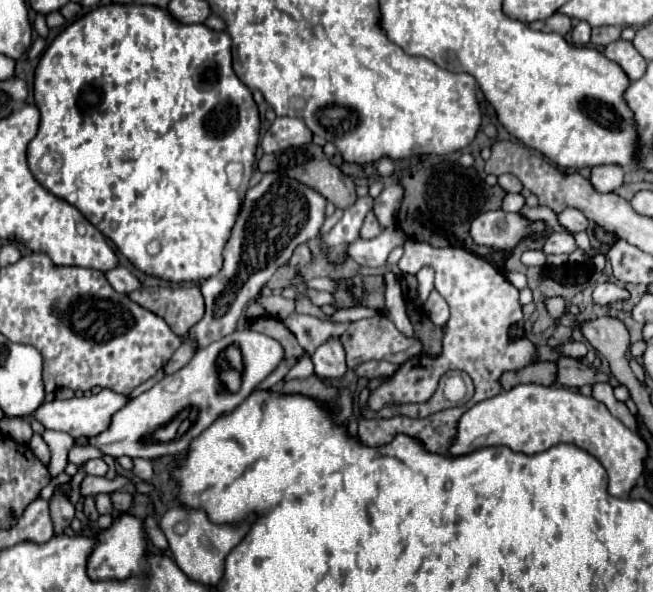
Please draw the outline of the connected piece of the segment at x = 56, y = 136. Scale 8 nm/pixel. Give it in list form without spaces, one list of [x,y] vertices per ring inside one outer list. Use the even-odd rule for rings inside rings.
[[[109,3],[101,5],[97,9],[91,9],[83,17],[79,17],[75,23],[67,25],[55,41],[47,47],[43,53],[37,69],[35,69],[35,85],[33,85],[33,95],[35,95],[35,105],[41,111],[41,123],[39,131],[33,137],[33,141],[27,147],[27,161],[33,177],[55,197],[65,199],[73,207],[77,207],[103,235],[107,235],[117,249],[141,271],[167,279],[167,281],[205,281],[211,275],[217,275],[223,265],[221,251],[231,235],[231,227],[235,225],[239,207],[241,207],[241,189],[233,191],[227,183],[225,175],[225,165],[229,161],[241,161],[245,165],[245,179],[243,179],[243,197],[249,185],[253,161],[255,161],[255,151],[259,143],[259,111],[257,105],[251,97],[251,91],[237,79],[231,67],[231,39],[225,31],[213,31],[207,25],[185,25],[173,19],[173,15],[167,9],[159,7],[139,7],[139,5],[121,5],[121,3]],[[205,61],[217,61],[219,65],[219,79],[209,85],[199,85],[195,81],[197,67],[203,65]],[[47,151],[57,151],[63,155],[63,167],[57,173],[41,173],[37,167],[37,161],[41,159],[43,153]]]

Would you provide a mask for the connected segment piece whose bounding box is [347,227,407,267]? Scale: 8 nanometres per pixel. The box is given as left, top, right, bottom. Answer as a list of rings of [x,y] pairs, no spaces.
[[[387,227],[375,239],[369,239],[369,241],[357,239],[355,243],[349,243],[347,255],[351,259],[355,259],[359,265],[381,267],[381,265],[385,265],[391,249],[401,247],[405,243],[405,237],[407,235],[403,235],[403,231],[399,231],[397,227]]]

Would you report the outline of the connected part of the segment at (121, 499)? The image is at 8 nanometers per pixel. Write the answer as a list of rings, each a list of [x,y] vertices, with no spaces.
[[[117,491],[111,495],[111,501],[113,501],[113,507],[117,511],[129,511],[133,507],[133,495],[131,493],[125,493],[125,491]]]

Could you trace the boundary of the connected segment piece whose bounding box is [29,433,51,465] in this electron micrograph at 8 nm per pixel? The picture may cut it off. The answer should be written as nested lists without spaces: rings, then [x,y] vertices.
[[[39,433],[33,435],[33,439],[31,439],[29,445],[31,445],[31,449],[35,451],[37,459],[39,459],[43,465],[49,465],[49,461],[51,461],[51,453],[49,453],[49,447],[47,447],[47,443],[41,439]]]

